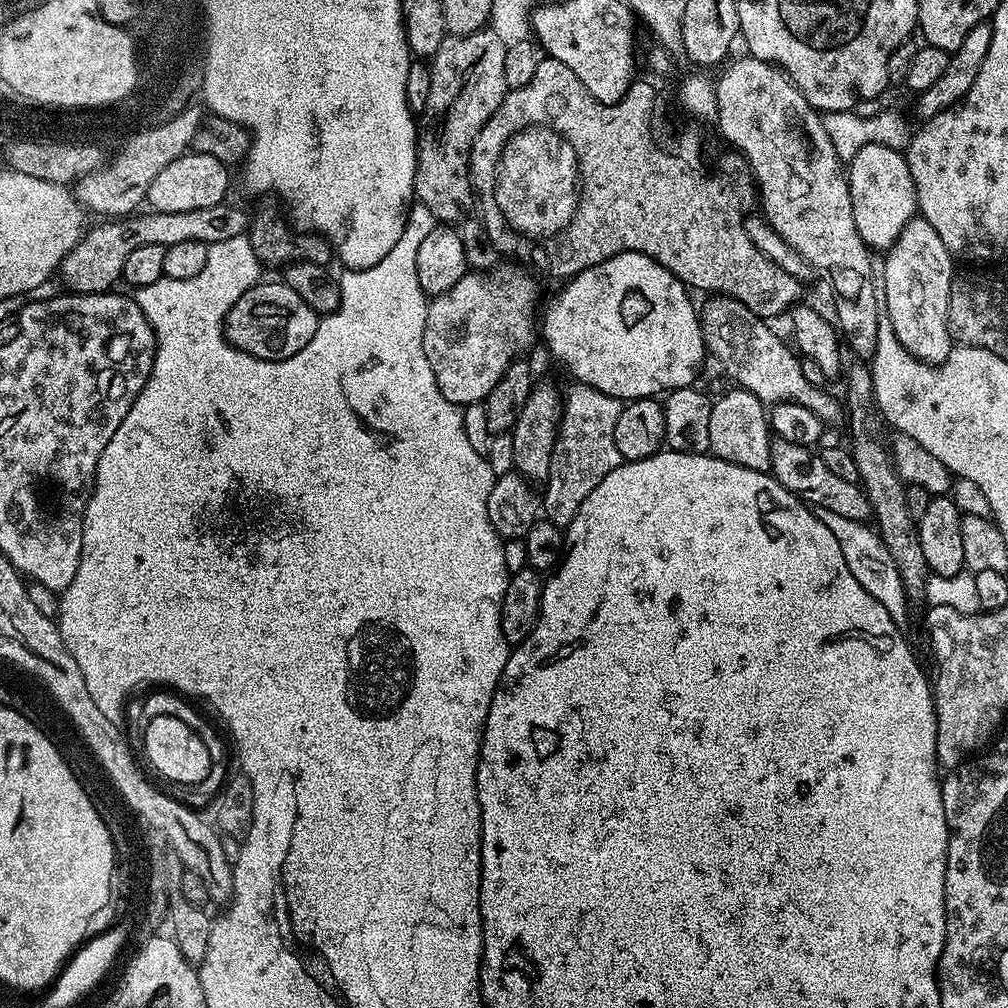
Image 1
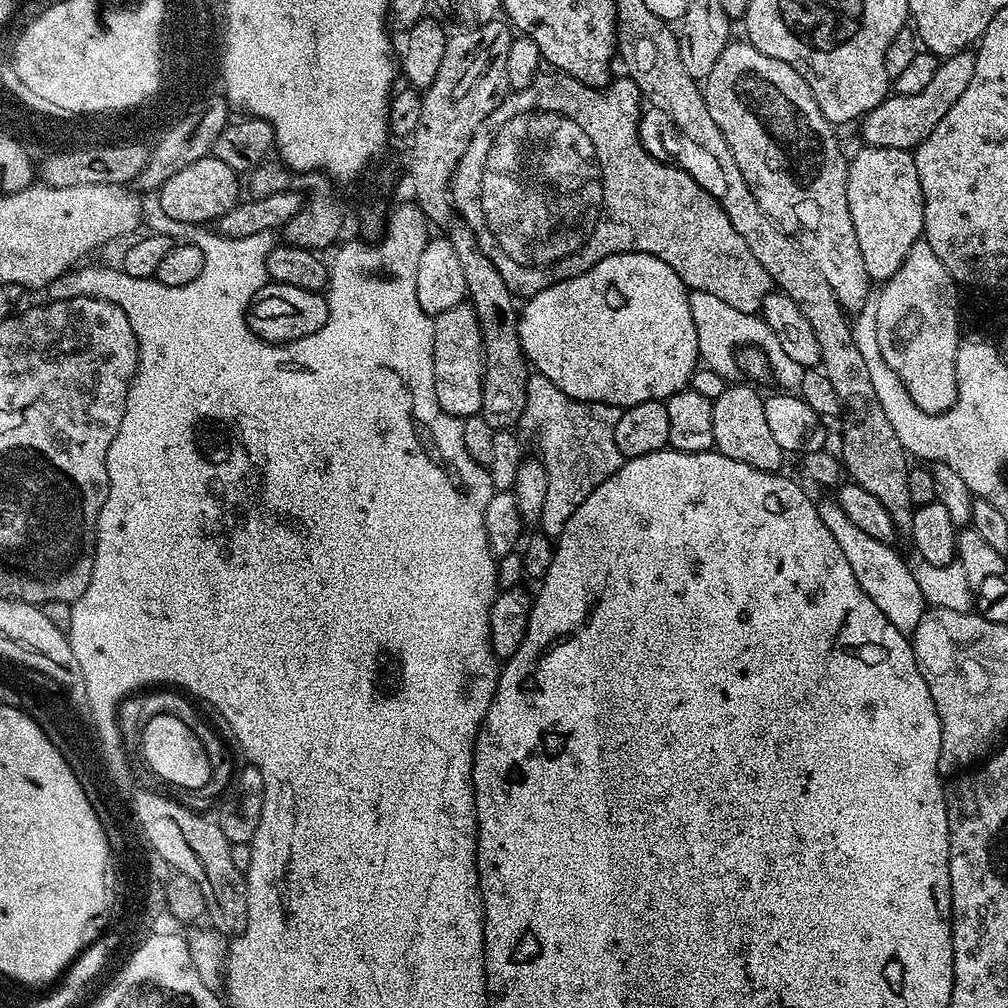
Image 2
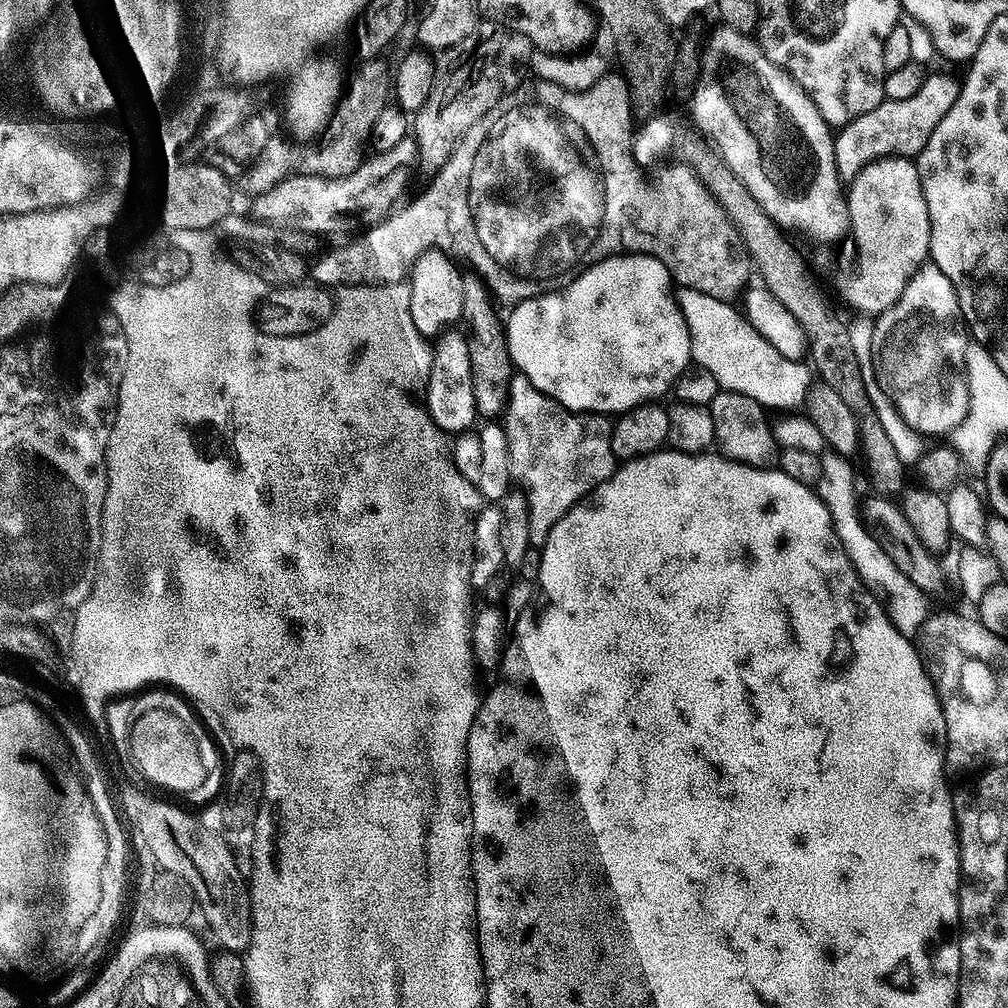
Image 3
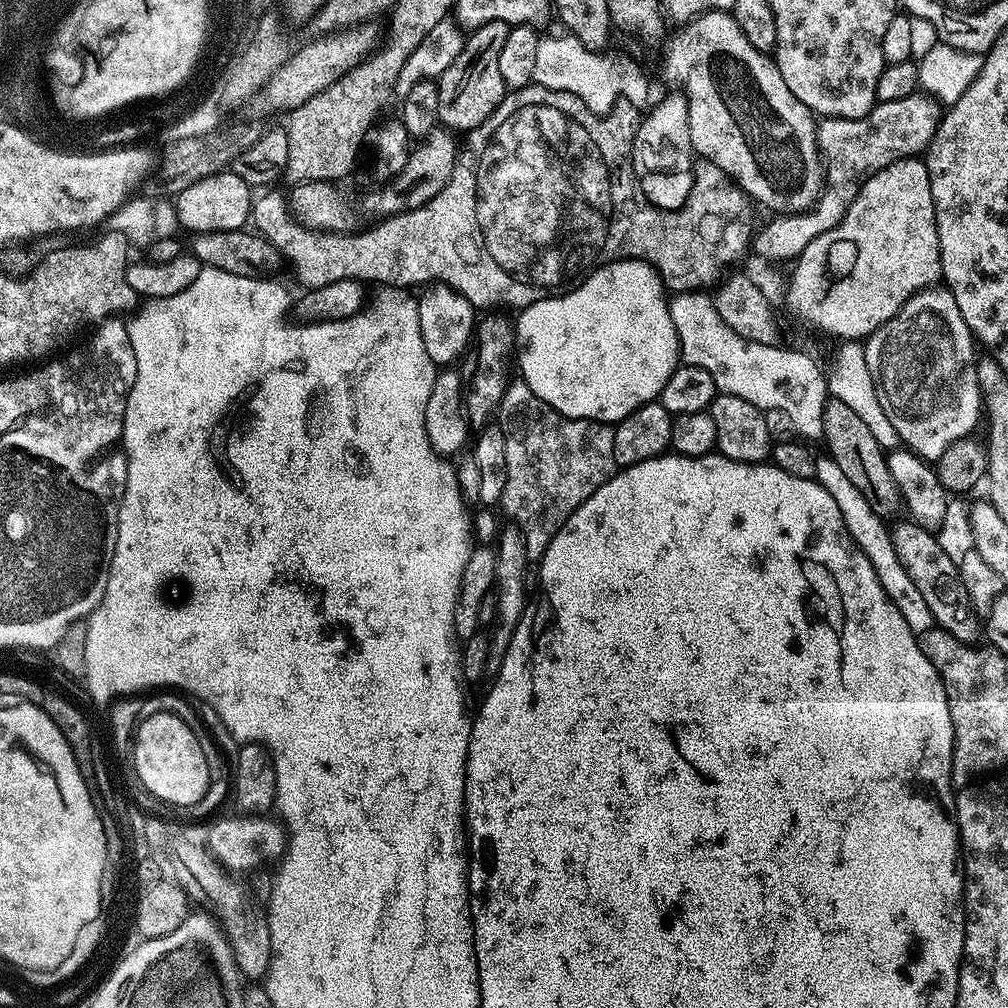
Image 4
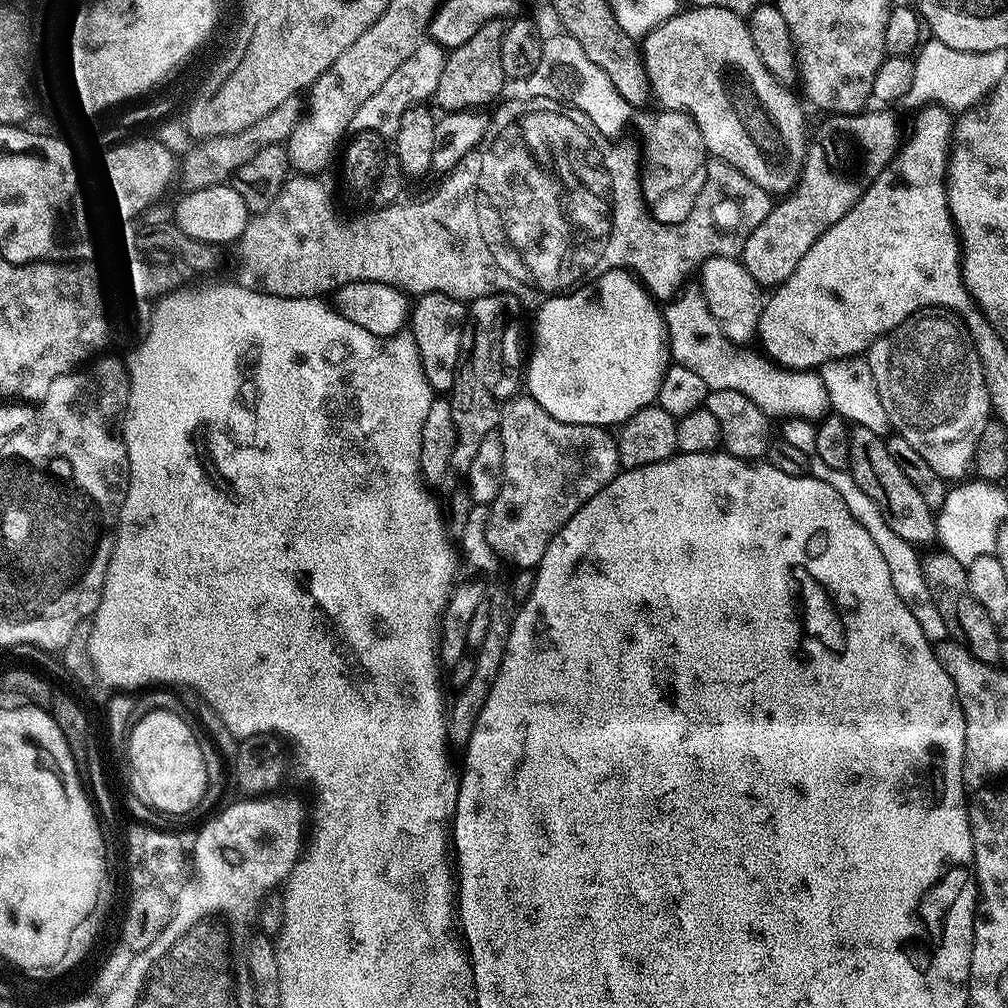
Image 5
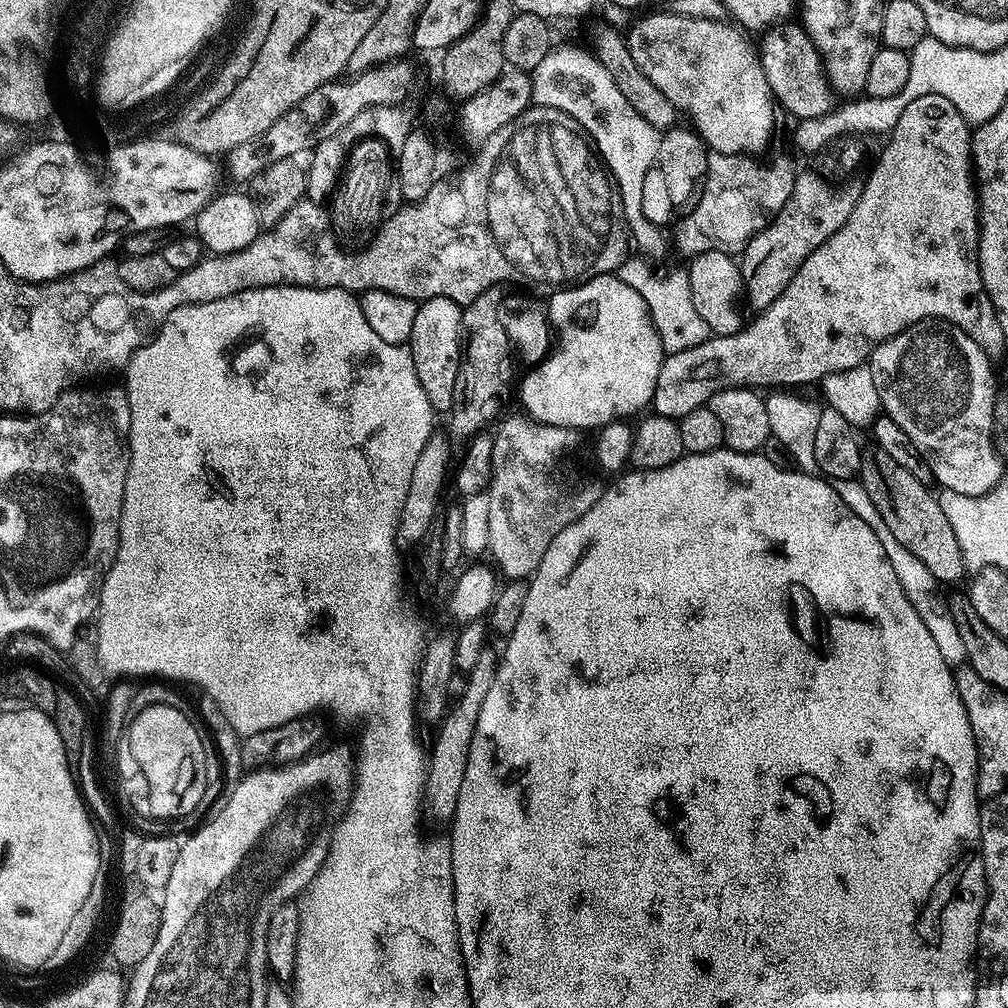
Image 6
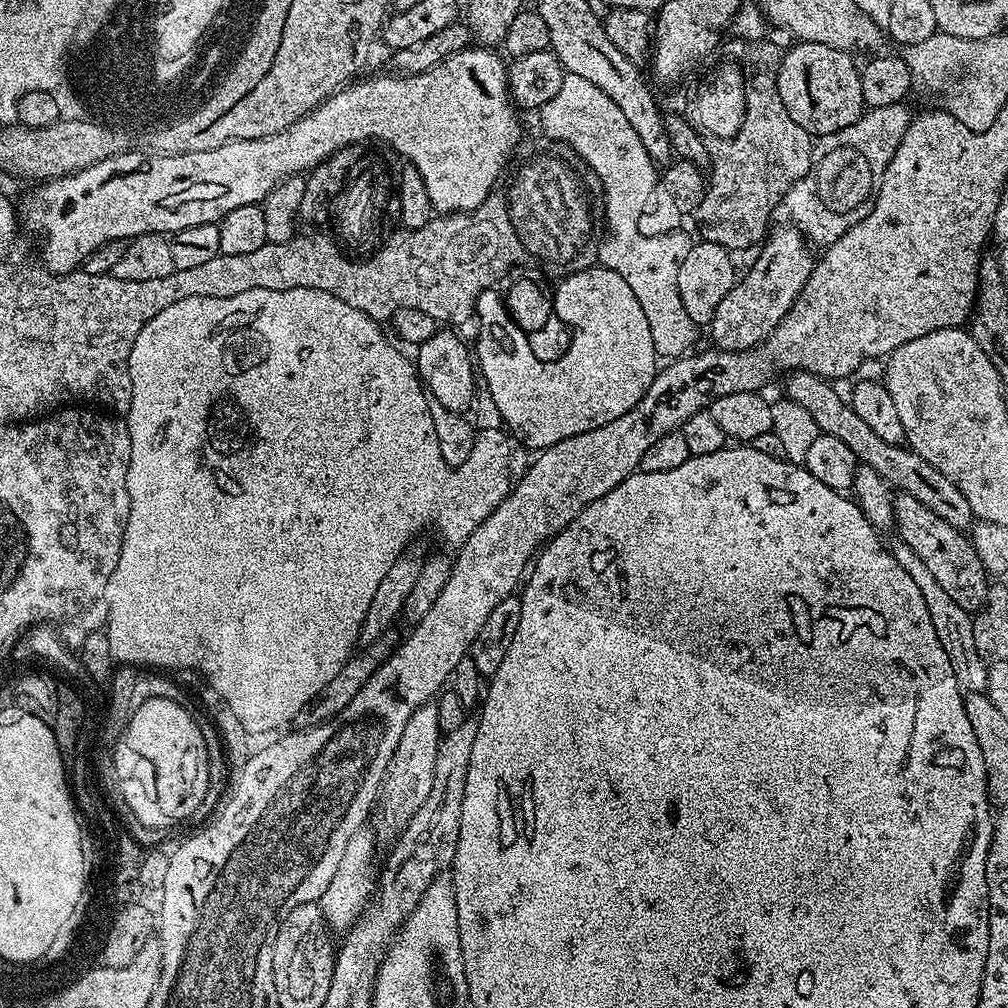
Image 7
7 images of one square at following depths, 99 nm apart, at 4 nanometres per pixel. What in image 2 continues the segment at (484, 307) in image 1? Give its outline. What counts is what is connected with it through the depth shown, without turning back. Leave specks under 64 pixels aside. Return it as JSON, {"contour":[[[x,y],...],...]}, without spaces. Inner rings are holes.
{"contour":[[[463,302],[435,316],[432,322],[434,342],[434,394],[444,412],[461,418],[474,416],[482,406],[484,385],[484,343],[480,337],[480,323],[471,303]]]}

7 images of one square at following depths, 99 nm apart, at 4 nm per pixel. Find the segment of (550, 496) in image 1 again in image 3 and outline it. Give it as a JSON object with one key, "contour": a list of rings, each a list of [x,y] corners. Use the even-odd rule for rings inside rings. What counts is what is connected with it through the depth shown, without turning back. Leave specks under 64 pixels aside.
{"contour":[[[513,375],[508,387],[508,402],[502,413],[506,442],[510,450],[510,474],[521,489],[526,490],[530,516],[530,542],[532,548],[544,547],[550,530],[577,502],[592,493],[606,478],[616,473],[618,461],[612,449],[613,421],[598,412],[572,412],[557,400],[550,399],[531,384],[525,376]]]}

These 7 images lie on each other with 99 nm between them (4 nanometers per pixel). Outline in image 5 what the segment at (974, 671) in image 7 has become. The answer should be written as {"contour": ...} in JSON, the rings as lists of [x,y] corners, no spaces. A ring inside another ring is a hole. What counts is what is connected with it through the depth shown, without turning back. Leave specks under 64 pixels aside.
{"contour":[[[854,487],[852,494],[848,490],[838,490],[842,502],[846,502],[846,510],[858,518],[858,522],[866,522],[870,526],[870,538],[874,538],[874,543],[878,546],[878,551],[882,553],[882,558],[886,558],[886,566],[890,570],[890,579],[894,581],[894,590],[898,590],[898,598],[910,606],[910,614],[914,614],[918,626],[922,626],[922,634],[933,642],[944,642],[949,639],[946,622],[942,622],[942,614],[938,614],[938,606],[934,606],[934,598],[930,594],[930,586],[926,586],[926,578],[922,574],[921,553],[906,538],[898,538],[890,526],[886,526],[886,518],[882,518],[882,510],[870,502],[866,494],[862,494],[859,487]]]}

